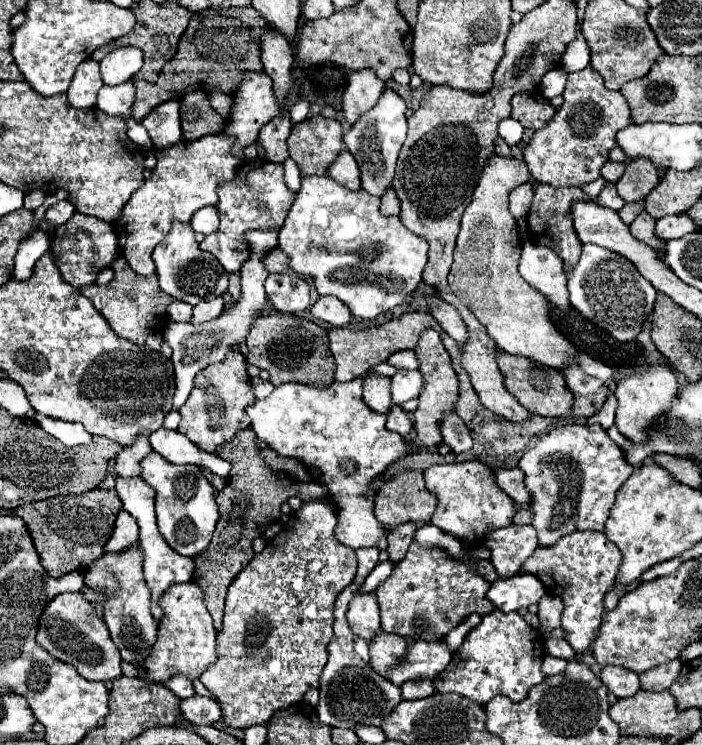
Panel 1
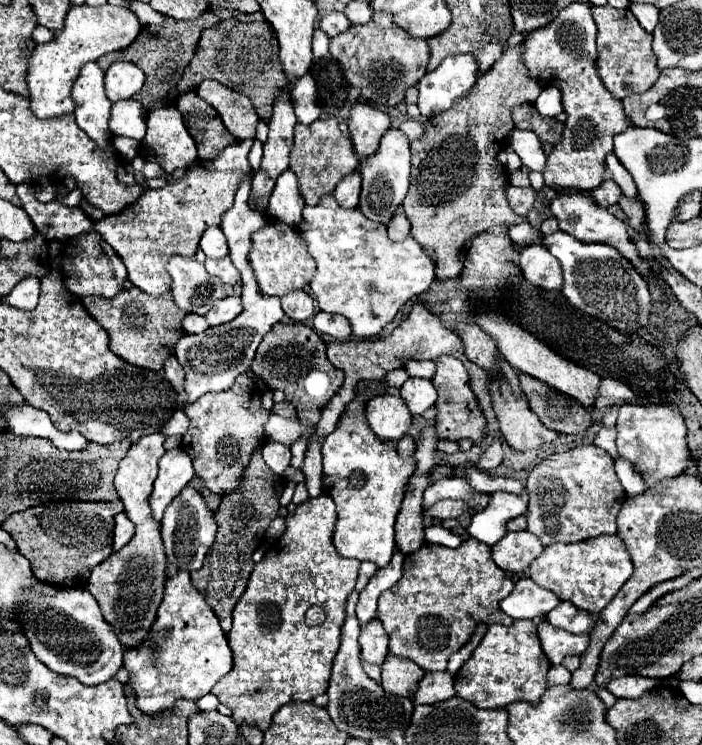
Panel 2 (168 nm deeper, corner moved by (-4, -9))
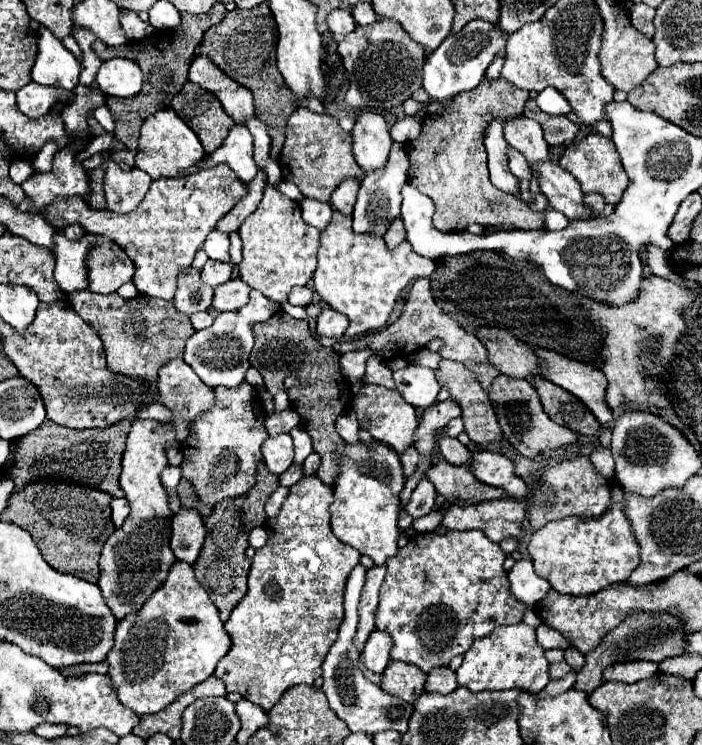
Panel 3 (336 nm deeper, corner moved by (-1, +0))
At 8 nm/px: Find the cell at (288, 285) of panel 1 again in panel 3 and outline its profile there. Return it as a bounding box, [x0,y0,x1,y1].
[289,287,315,307]

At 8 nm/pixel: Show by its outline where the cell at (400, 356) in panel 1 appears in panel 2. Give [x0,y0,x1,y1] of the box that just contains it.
[406,360,436,378]

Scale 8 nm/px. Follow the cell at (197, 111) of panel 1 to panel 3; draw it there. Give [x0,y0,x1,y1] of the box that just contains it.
[171,81,229,153]

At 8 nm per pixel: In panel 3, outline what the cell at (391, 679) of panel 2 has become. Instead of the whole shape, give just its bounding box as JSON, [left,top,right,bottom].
[381,661,425,703]

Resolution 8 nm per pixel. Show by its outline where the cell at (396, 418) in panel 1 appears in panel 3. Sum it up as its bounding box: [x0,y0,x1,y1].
[401,447,419,475]

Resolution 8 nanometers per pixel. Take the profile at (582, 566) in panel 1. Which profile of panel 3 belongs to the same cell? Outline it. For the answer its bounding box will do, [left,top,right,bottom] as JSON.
[529,485,639,595]

